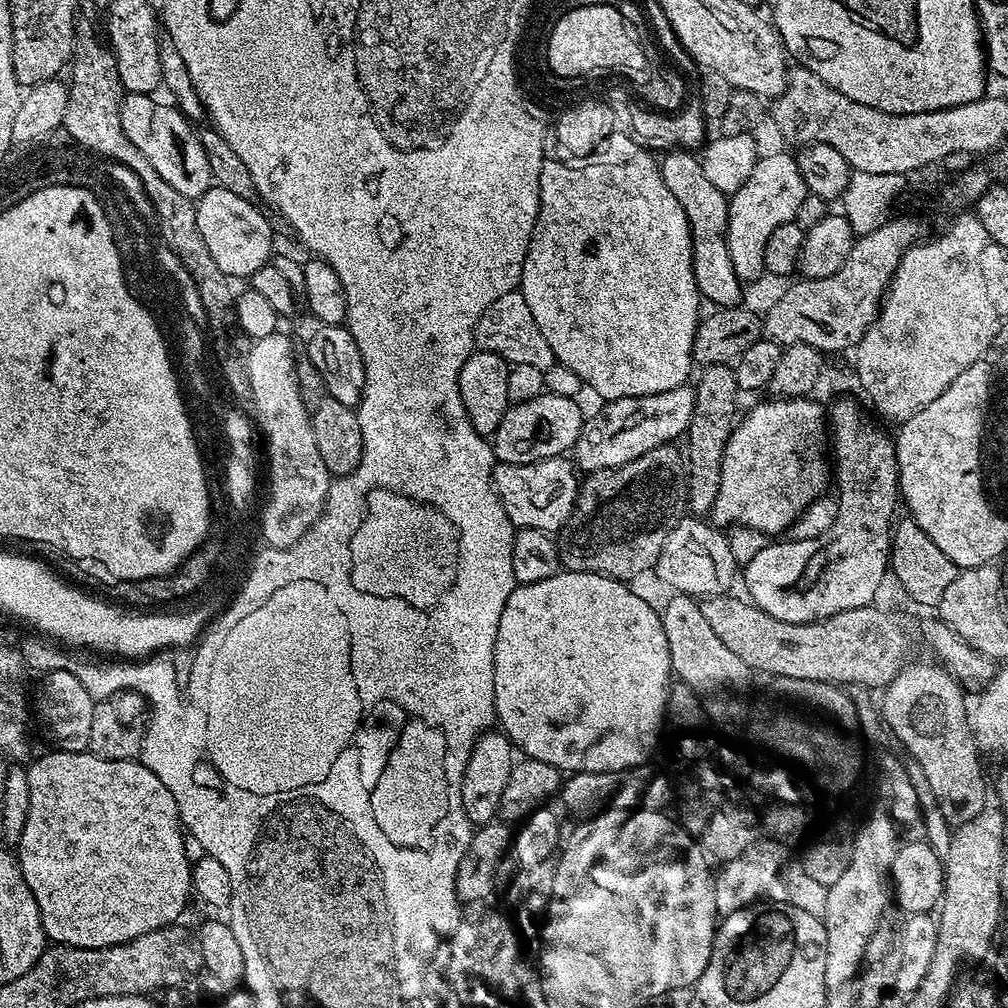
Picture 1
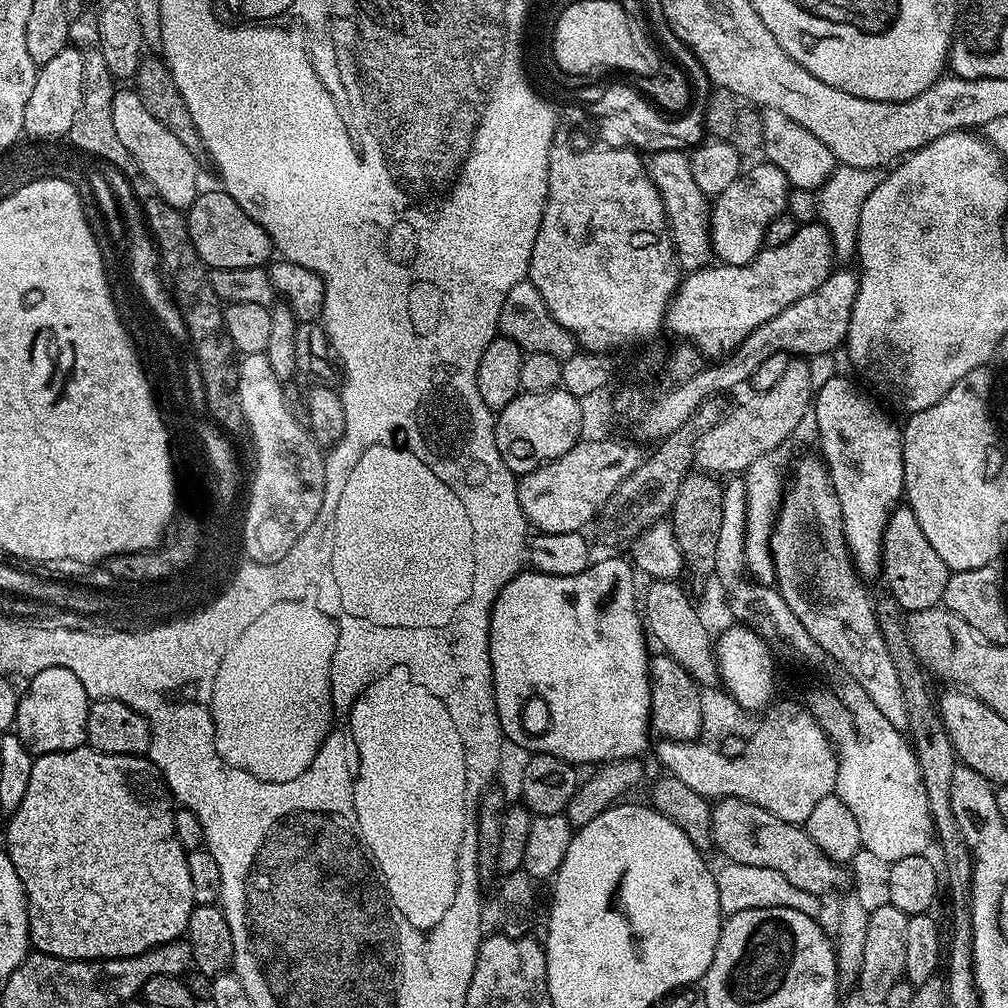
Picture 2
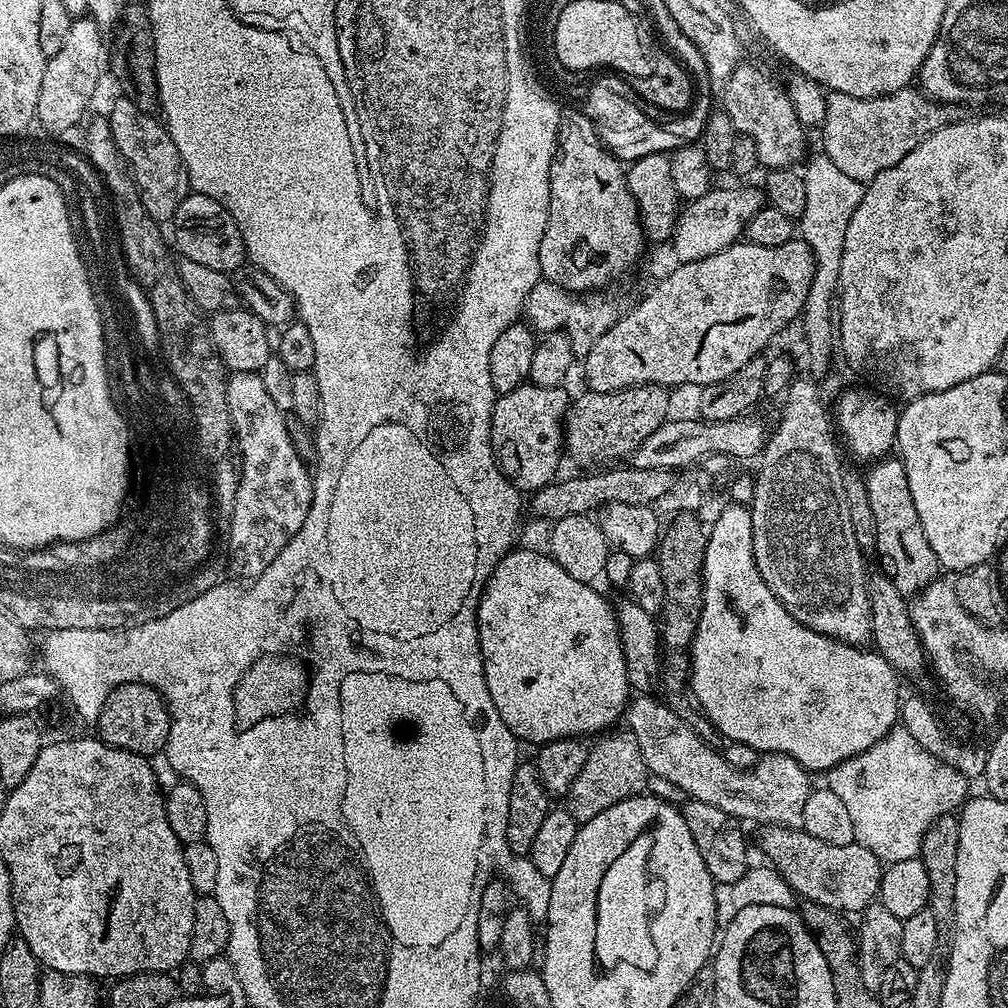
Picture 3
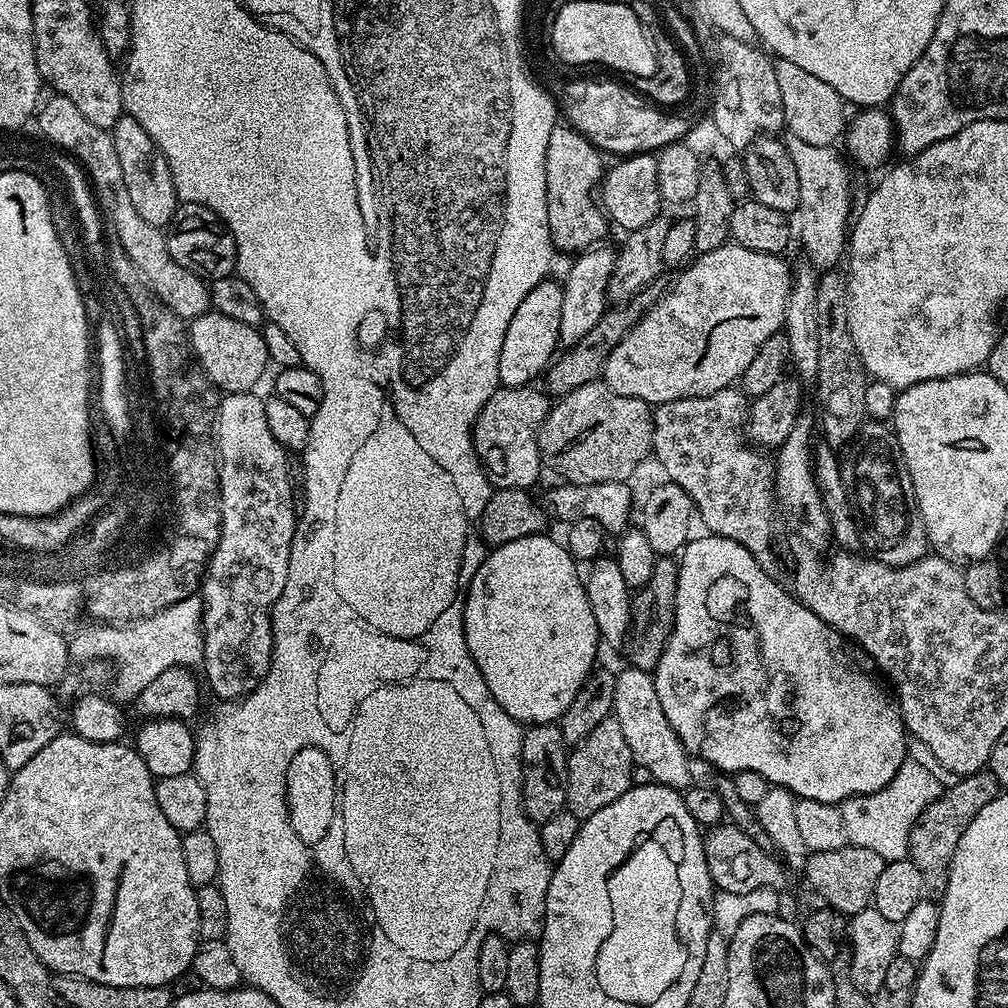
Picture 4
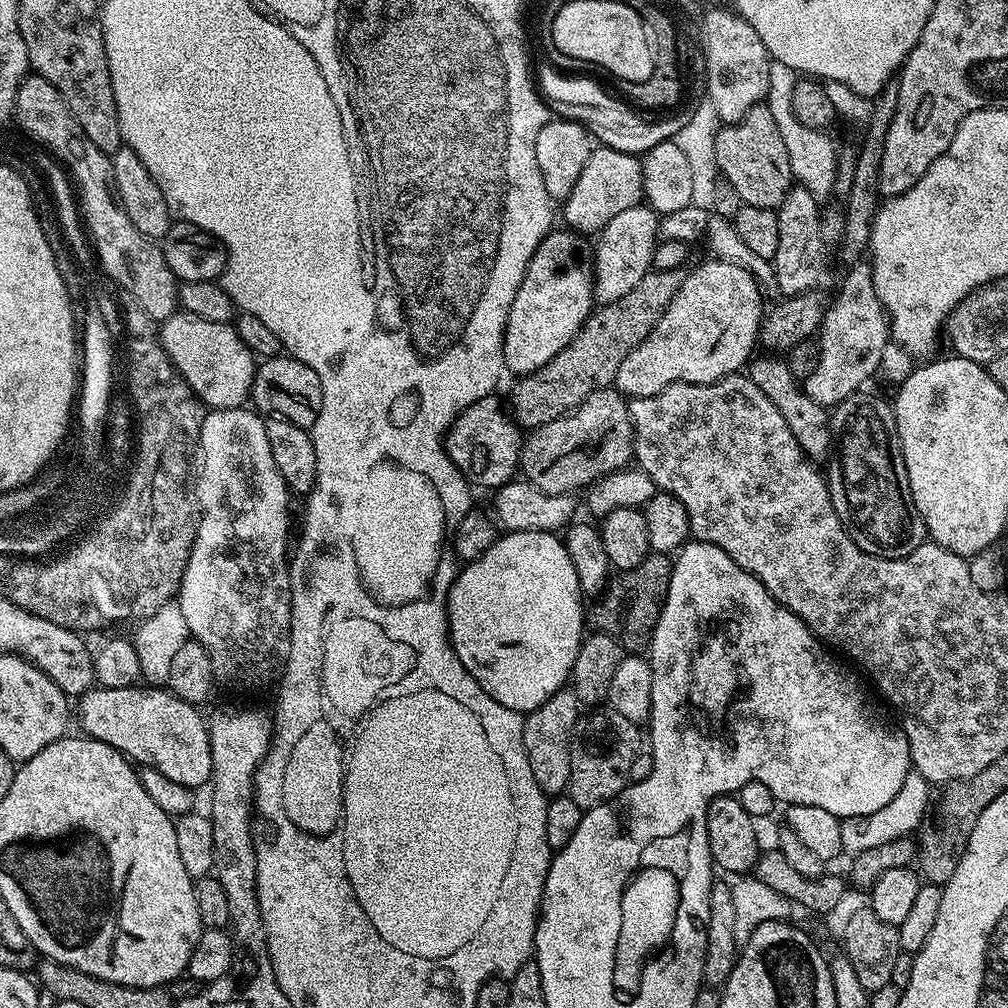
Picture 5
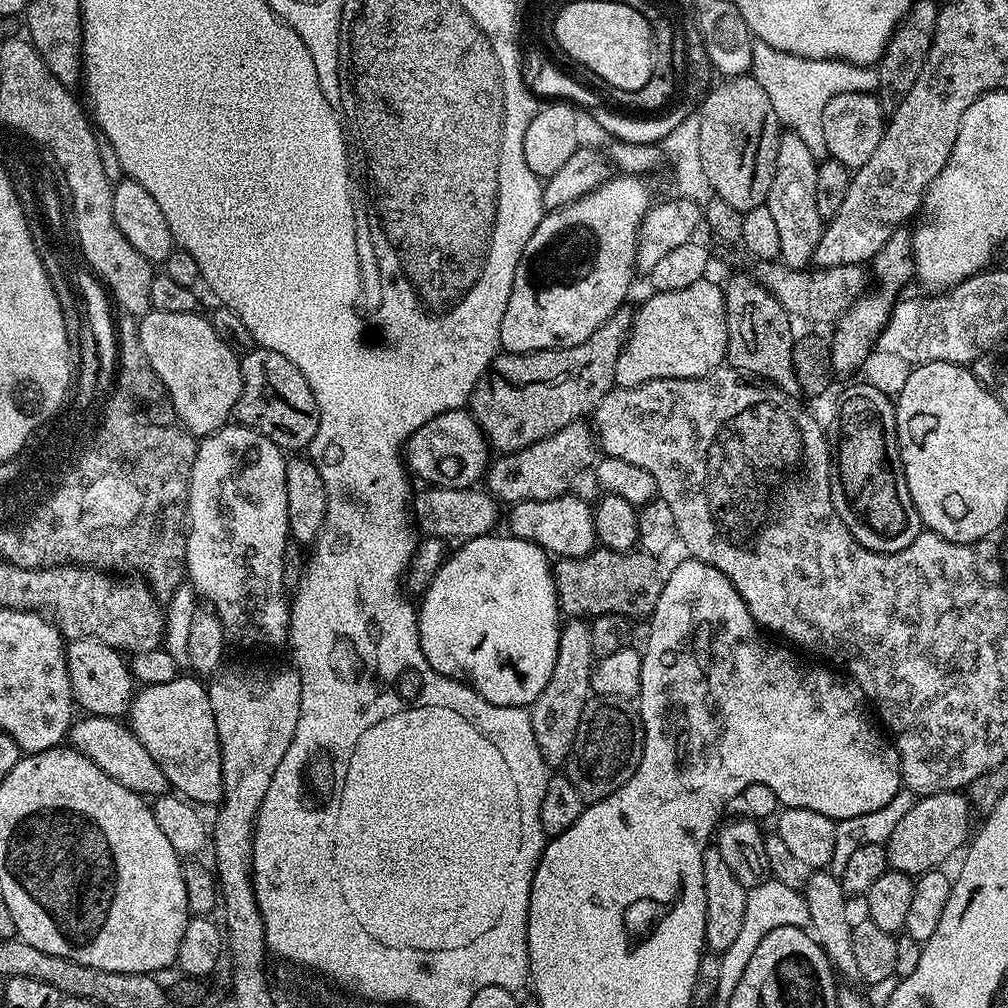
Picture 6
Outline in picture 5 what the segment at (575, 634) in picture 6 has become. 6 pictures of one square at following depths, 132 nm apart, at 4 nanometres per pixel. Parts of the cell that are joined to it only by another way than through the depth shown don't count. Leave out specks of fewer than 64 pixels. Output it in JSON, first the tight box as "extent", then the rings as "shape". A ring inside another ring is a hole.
{"extent":[524,690,578,794],"shape":[[[571,690],[555,692],[542,706],[524,716],[524,749],[534,774],[534,782],[546,794],[560,794],[567,789],[570,778],[570,750],[578,719],[578,701]]]}

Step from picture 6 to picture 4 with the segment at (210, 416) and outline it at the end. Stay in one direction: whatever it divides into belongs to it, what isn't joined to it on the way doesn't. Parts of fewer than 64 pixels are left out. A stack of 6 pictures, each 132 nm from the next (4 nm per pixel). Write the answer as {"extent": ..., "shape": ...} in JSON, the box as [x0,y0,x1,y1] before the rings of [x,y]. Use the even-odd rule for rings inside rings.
{"extent":[186,310,270,393],"shape":[[[209,310],[191,321],[186,331],[191,355],[221,393],[253,391],[257,387],[255,384],[263,378],[264,371],[270,368],[264,333],[260,328]]]}

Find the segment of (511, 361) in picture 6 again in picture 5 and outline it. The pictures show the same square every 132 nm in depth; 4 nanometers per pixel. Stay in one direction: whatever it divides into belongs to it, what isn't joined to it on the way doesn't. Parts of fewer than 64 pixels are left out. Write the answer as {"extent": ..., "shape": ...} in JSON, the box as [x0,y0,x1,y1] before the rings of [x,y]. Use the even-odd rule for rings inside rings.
{"extent":[510,268,685,430],"shape":[[[684,268],[661,272],[649,270],[646,278],[642,278],[642,282],[638,282],[638,286],[634,286],[634,290],[629,290],[623,298],[618,298],[618,302],[599,305],[585,320],[578,334],[574,334],[572,341],[562,346],[562,350],[558,350],[558,354],[554,354],[554,358],[550,358],[546,366],[527,372],[525,376],[515,381],[517,384],[512,388],[512,408],[510,404],[512,419],[520,425],[521,429],[531,430],[546,422],[554,422],[554,418],[566,415],[571,408],[577,408],[586,397],[594,394],[594,390],[613,387],[616,383],[618,366],[622,366],[622,362],[626,362],[626,354],[637,348],[650,334],[650,330],[658,326],[662,314],[666,314],[670,302],[674,302],[674,294],[678,294],[685,275]]]}

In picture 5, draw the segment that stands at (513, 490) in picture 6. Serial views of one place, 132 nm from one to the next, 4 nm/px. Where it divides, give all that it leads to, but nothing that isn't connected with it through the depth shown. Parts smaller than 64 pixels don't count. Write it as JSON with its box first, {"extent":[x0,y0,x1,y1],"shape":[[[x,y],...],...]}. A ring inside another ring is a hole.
{"extent":[520,387,633,496],"shape":[[[611,387],[603,388],[602,390],[594,390],[594,394],[590,394],[586,397],[577,408],[571,408],[566,415],[554,418],[554,422],[546,422],[542,426],[531,429],[531,431],[527,433],[523,448],[520,450],[520,472],[522,473],[523,479],[534,486],[538,486],[538,490],[542,490],[546,494],[554,494],[555,496],[566,496],[575,493],[575,488],[581,488],[581,490],[587,489],[595,480],[602,478],[606,474],[610,474],[614,470],[629,467],[629,465],[633,463],[633,460],[632,419],[628,413],[628,400],[625,399],[621,393],[617,392],[615,387]]]}

